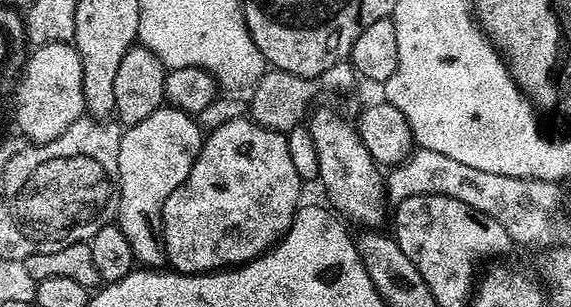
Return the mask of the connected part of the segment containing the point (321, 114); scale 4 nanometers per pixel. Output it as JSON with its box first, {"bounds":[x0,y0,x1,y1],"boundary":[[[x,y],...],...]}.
{"bounds":[309,109,389,229],"boundary":[[[316,109],[310,114],[309,128],[313,147],[317,147],[317,181],[318,184],[323,184],[323,189],[331,200],[330,208],[352,226],[355,224],[363,225],[359,227],[367,229],[379,229],[382,221],[386,217],[388,220],[389,217],[385,177],[380,166],[375,164],[375,160],[360,141],[358,128],[352,122],[350,125],[331,109],[319,109],[316,113],[315,111]]]}

